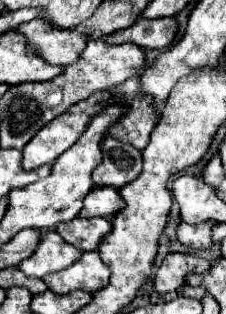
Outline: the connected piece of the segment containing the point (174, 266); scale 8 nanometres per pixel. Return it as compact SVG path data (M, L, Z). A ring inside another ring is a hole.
M169 253L157 275L155 275L155 291L159 295L177 291L185 285L187 273L205 273L209 263L205 259L199 259L195 255L183 255L183 253Z

